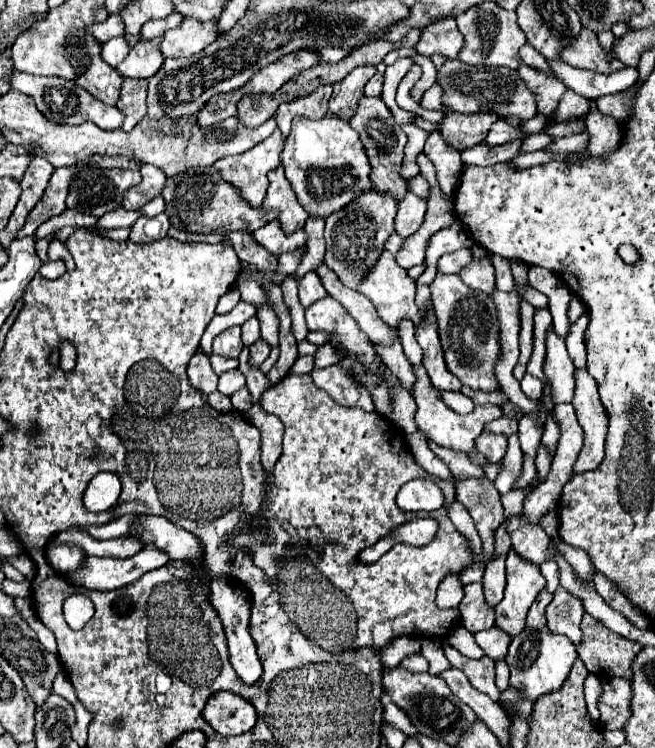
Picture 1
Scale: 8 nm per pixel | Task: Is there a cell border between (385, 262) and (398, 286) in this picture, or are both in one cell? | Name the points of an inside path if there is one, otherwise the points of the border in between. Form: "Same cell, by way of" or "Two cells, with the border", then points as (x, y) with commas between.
Same cell, by way of (393, 273)

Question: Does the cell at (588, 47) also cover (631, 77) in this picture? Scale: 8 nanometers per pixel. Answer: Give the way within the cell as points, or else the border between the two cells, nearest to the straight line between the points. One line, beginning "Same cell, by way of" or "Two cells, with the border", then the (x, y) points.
Two cells, with the border (559, 59), (564, 61), (564, 63), (568, 63), (568, 65), (572, 65), (572, 67), (603, 74), (615, 73), (624, 69), (625, 66)

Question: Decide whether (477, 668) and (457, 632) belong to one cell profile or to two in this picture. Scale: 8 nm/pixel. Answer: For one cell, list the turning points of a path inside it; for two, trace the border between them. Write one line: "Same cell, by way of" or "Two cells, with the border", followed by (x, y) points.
Two cells, with the border (444, 643), (450, 644), (452, 647), (454, 647), (454, 649), (460, 651), (462, 655), (471, 658), (480, 658), (483, 657), (485, 654)

